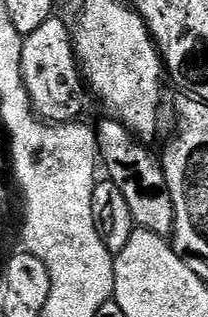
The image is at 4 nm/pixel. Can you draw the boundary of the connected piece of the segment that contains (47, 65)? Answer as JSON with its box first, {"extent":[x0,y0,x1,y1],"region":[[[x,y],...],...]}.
{"extent":[21,17,87,123],"region":[[[52,17],[24,36],[21,76],[33,109],[46,123],[72,123],[82,118],[87,87],[83,82],[77,55],[73,52],[73,33],[70,24]]]}

